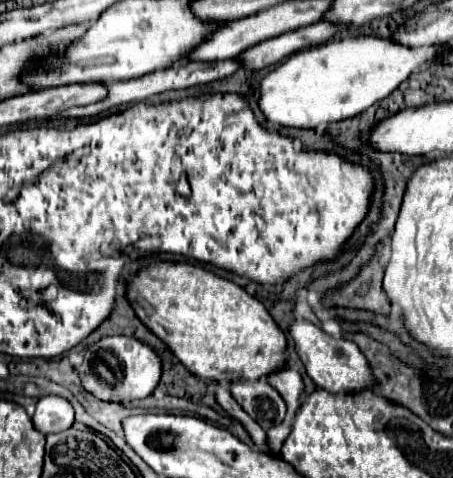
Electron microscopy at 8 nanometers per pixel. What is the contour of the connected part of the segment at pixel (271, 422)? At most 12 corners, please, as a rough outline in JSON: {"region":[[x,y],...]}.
{"region":[[266,380],[230,382],[232,396],[270,428],[286,404]]}

